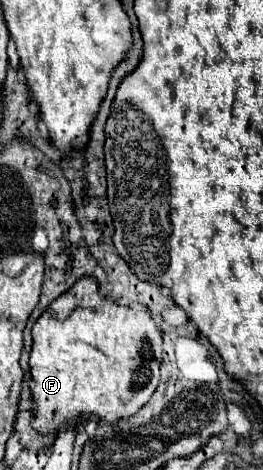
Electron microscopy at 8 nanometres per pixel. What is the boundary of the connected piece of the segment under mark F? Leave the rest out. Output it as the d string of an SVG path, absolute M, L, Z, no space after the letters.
M81 279L69 295L47 307L31 333L31 413L33 427L41 435L57 435L65 423L91 417L105 423L127 419L151 399L159 383L163 337L151 313L105 299L93 279Z

